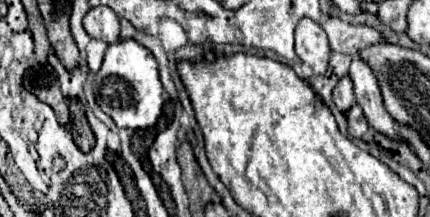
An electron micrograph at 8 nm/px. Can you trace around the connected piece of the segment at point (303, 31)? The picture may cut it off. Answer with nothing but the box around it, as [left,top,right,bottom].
[296,20,330,74]

